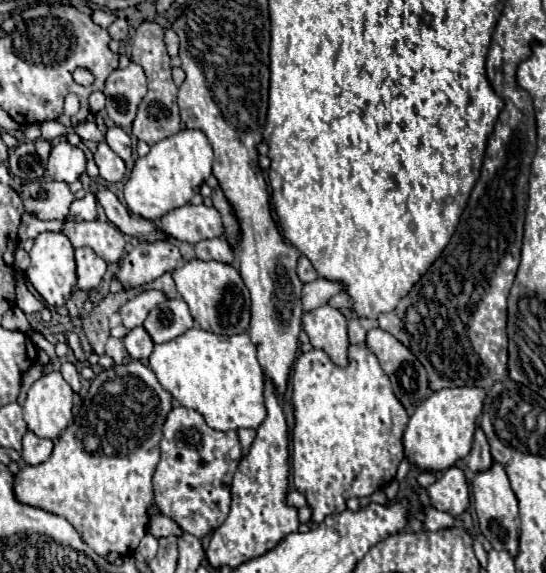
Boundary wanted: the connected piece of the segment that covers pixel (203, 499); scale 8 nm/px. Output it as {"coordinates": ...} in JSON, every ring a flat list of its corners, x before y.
{"coordinates":[[177,405,167,415,159,447,161,461,153,475,155,503,159,511,173,519,185,533,203,539,217,529,229,513,231,479,243,457,237,431,215,431,207,427,197,411]]}

